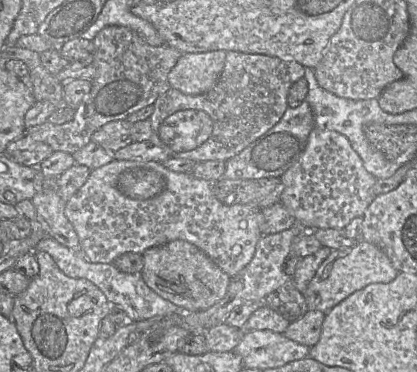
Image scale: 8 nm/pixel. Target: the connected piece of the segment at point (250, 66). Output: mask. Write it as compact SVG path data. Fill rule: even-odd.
M228 51L224 69L210 91L199 95L187 95L170 88L157 98L150 116L152 136L149 140L153 145L161 147L169 157L189 159L197 163L208 160L227 161L280 121L289 107L289 90L296 81L304 77L304 71L305 67L294 60Z

